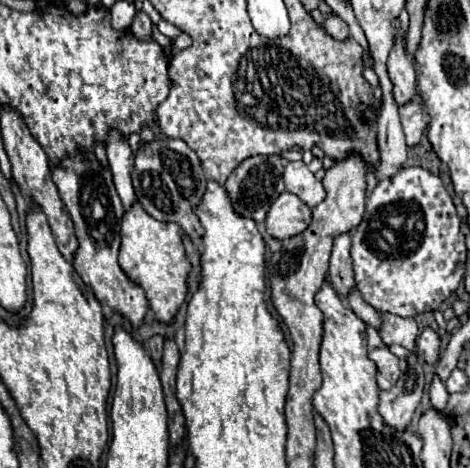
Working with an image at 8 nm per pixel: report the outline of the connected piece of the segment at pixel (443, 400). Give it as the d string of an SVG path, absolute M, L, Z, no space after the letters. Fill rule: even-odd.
M433 377L433 383L431 383L431 389L429 389L429 395L431 395L431 405L443 413L445 405L447 405L447 389L445 389L445 383L439 379L439 377Z

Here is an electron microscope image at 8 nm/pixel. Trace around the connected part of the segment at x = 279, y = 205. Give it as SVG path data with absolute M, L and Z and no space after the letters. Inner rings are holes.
M283 191L271 205L265 227L267 233L279 241L287 241L303 233L311 223L311 209L293 193Z

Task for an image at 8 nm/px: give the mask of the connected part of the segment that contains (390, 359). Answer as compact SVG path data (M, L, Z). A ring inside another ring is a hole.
M373 349L369 351L369 357L377 363L377 369L379 369L377 373L379 389L391 389L401 375L399 359L389 349Z

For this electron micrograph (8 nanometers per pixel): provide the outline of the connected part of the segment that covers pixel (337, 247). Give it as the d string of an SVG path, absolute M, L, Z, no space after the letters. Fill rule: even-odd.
M349 233L337 235L329 259L329 279L341 297L347 297L349 289L353 289L355 285L349 249L351 249L351 235Z

